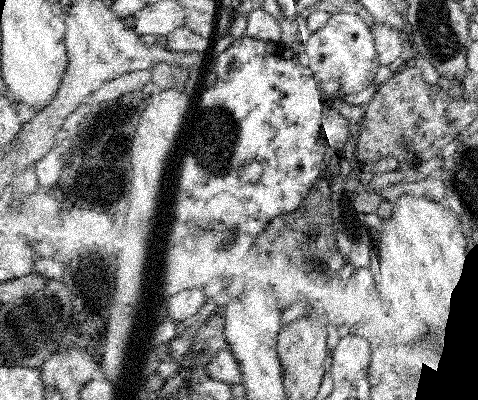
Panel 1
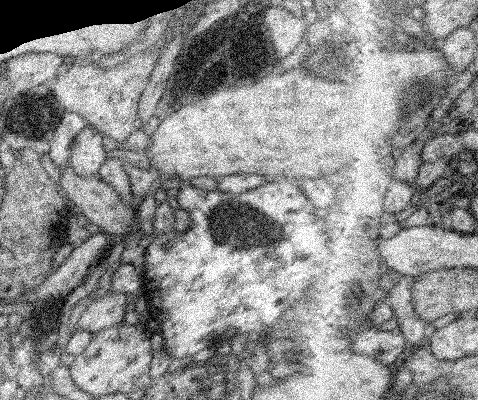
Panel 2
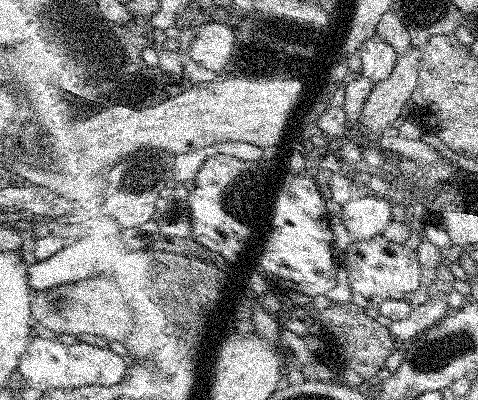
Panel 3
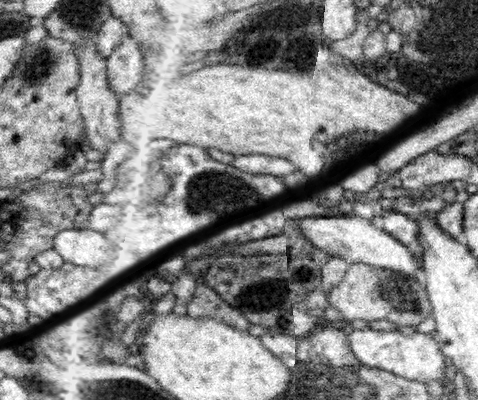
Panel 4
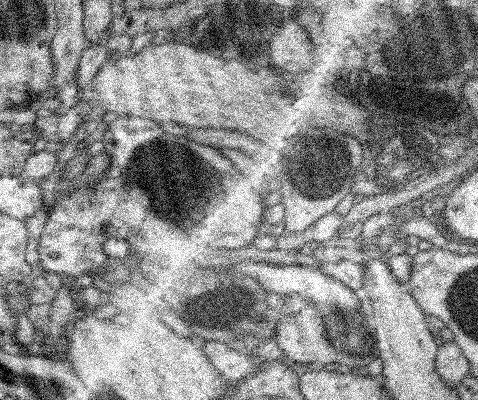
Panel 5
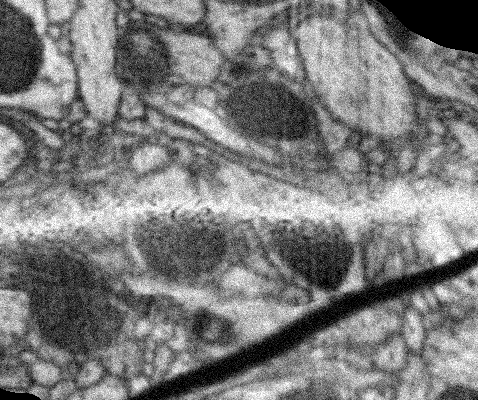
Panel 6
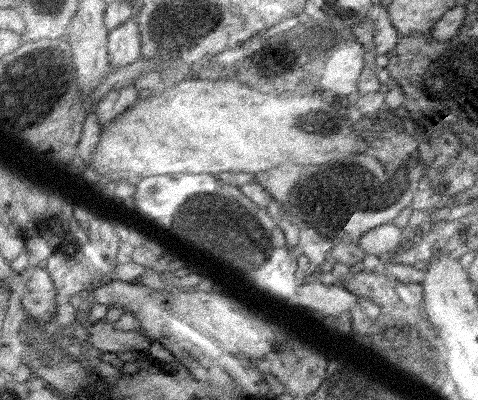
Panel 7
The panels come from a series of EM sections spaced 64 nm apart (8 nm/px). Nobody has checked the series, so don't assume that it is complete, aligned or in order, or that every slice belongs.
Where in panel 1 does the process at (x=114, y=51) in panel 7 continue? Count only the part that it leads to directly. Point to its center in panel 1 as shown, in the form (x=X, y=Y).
(x=159, y=20)

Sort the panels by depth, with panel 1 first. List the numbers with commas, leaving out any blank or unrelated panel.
1, 2, 3, 4, 5, 6, 7

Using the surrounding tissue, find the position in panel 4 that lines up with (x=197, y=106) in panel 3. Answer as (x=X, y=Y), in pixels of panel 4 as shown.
(x=342, y=85)

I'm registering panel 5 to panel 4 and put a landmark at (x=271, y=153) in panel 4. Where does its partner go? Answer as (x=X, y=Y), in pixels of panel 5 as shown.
(x=221, y=127)

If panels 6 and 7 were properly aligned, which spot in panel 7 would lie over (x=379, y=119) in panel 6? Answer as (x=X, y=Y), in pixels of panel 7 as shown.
(x=199, y=315)

